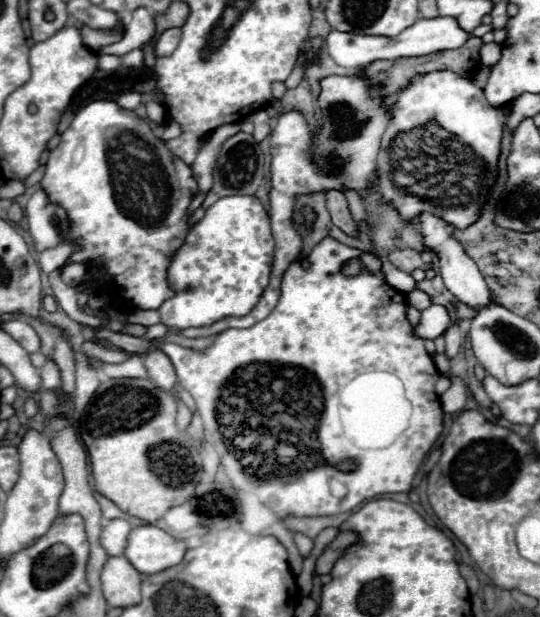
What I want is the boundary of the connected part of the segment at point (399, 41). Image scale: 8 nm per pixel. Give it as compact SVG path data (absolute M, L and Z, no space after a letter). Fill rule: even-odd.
M432 18L432 20L418 20L414 26L402 30L394 38L384 36L362 36L362 34L350 34L332 30L326 38L326 46L330 56L338 66L344 68L362 68L374 60L396 60L404 56L420 56L420 54L432 54L436 50L448 50L448 48L460 48L468 38L472 38L470 32L462 30L456 18Z

